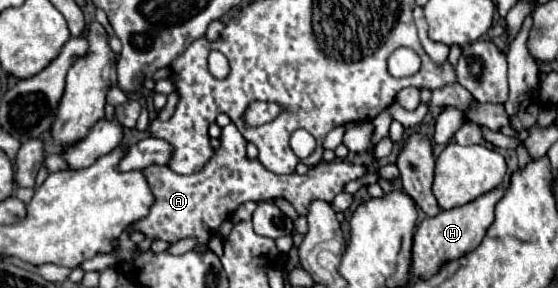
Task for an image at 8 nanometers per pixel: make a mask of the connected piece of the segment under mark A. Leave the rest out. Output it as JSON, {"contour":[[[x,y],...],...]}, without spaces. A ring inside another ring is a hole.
{"contour":[[[229,124],[221,130],[219,148],[215,148],[215,154],[209,158],[209,162],[195,174],[179,176],[171,172],[167,166],[151,166],[145,168],[145,180],[149,182],[149,188],[155,196],[155,202],[151,204],[151,210],[145,218],[133,222],[127,232],[141,232],[149,240],[163,240],[163,242],[179,242],[183,238],[195,238],[197,244],[205,246],[213,232],[247,200],[271,200],[277,196],[287,198],[297,214],[307,214],[307,206],[313,198],[331,202],[335,194],[343,190],[343,186],[351,180],[361,178],[365,172],[365,164],[351,164],[347,160],[333,160],[333,162],[319,162],[315,168],[309,168],[307,174],[285,174],[279,176],[267,168],[259,160],[249,160],[245,154],[247,140],[241,136],[241,132],[235,128],[235,124]]]}

